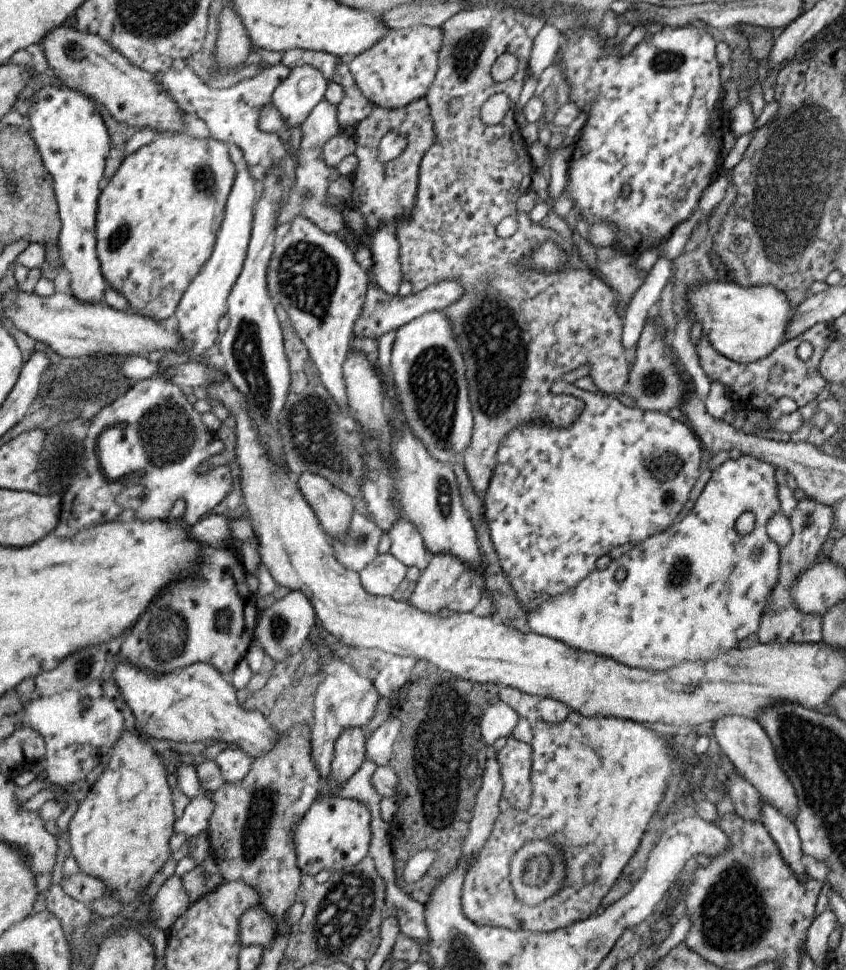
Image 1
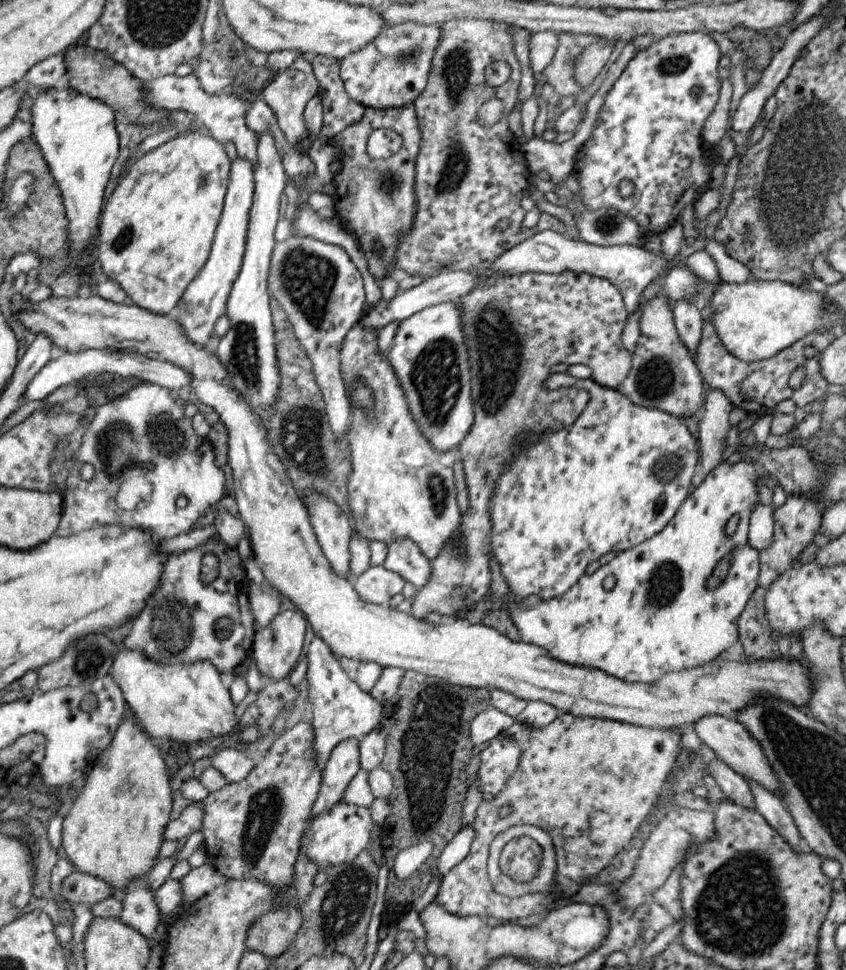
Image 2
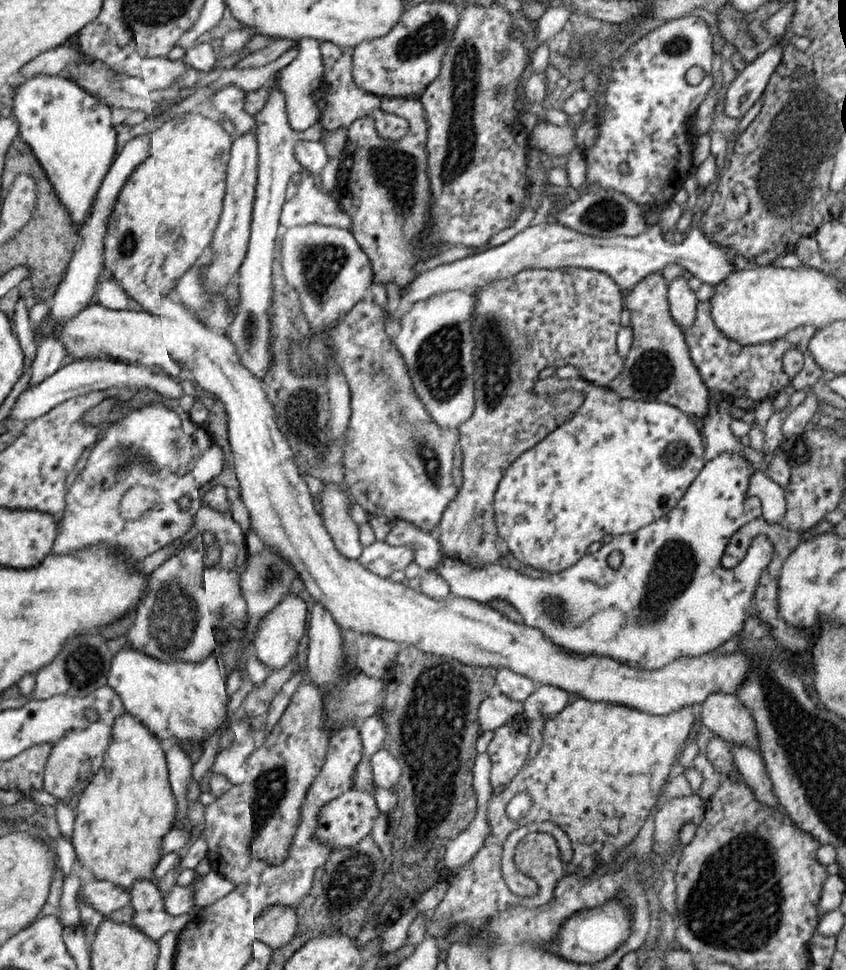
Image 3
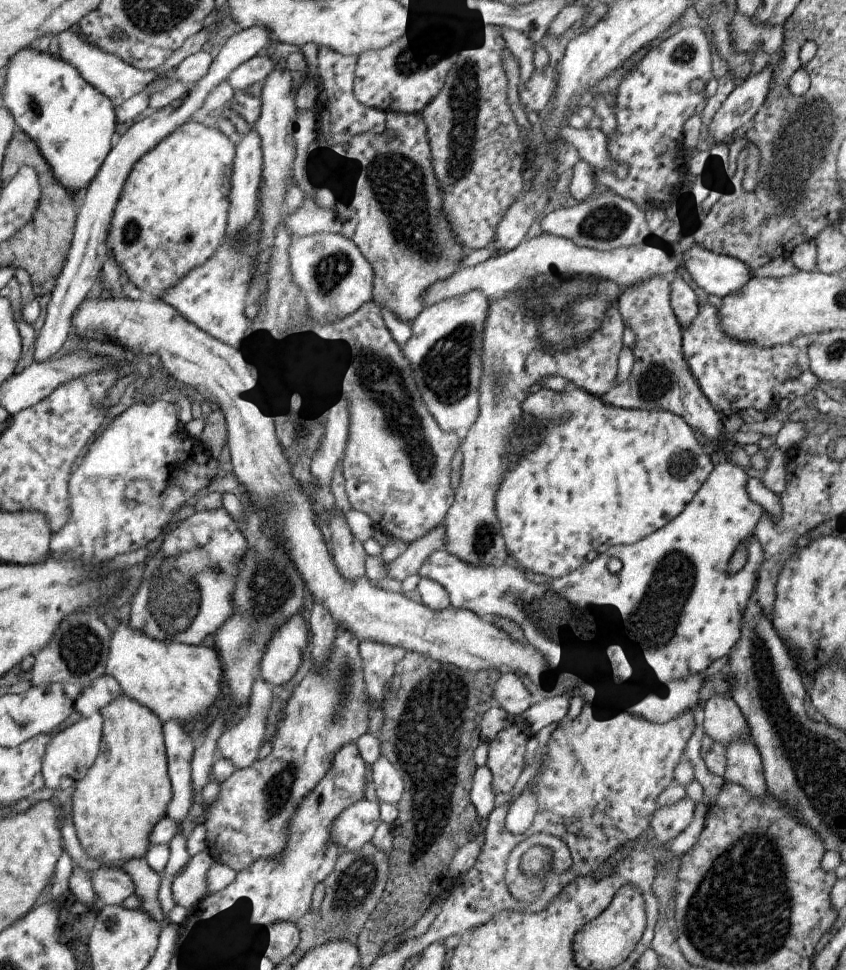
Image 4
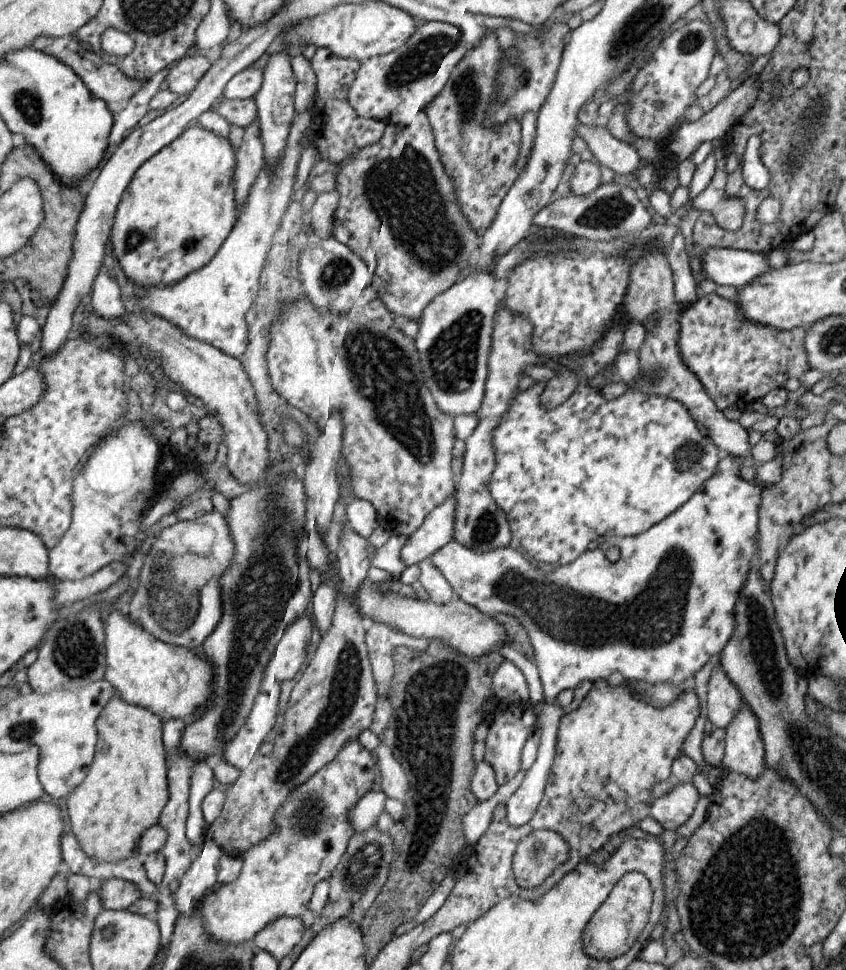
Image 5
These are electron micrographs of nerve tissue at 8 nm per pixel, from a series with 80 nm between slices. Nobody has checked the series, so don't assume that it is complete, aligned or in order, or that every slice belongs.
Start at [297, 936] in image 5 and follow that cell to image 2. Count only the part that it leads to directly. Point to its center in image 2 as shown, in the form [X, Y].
[272, 935]

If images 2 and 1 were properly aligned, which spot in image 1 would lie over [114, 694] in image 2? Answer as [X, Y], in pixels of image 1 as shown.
[112, 693]

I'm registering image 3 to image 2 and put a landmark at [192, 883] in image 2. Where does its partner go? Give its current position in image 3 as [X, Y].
[197, 892]

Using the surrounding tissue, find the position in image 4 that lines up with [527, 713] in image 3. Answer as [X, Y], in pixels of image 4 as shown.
[528, 724]

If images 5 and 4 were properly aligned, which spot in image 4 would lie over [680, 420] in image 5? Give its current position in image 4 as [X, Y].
[678, 428]

